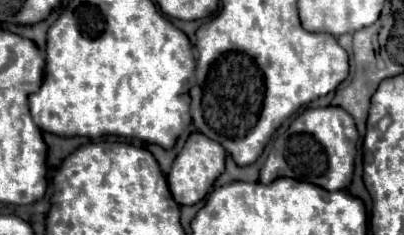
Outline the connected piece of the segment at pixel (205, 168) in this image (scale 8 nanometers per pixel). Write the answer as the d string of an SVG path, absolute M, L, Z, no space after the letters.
M199 131L191 133L189 139L185 141L181 153L175 157L173 167L167 175L169 189L175 197L175 201L179 205L195 205L197 201L201 201L209 193L209 189L213 187L215 179L223 173L223 169L225 169L225 149L217 141L205 137Z

